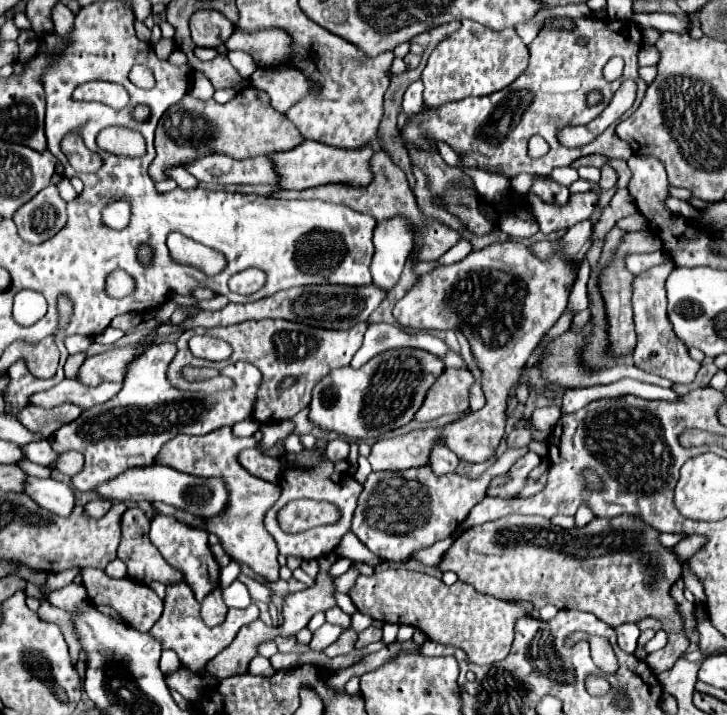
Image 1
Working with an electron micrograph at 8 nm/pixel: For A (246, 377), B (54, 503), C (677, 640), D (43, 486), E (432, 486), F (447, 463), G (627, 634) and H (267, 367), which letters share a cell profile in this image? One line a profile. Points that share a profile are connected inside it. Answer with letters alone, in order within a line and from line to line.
A
B D
C
E
F
G
H

